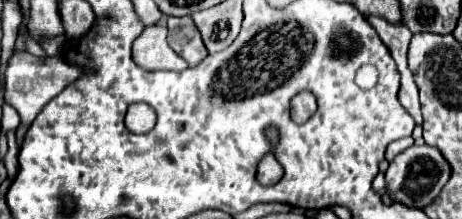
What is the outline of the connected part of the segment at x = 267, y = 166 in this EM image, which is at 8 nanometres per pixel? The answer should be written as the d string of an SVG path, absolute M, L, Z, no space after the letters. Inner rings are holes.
M272 152L267 153L266 157L260 161L256 179L260 185L274 185L278 183L278 179L282 179L282 165L276 161Z

